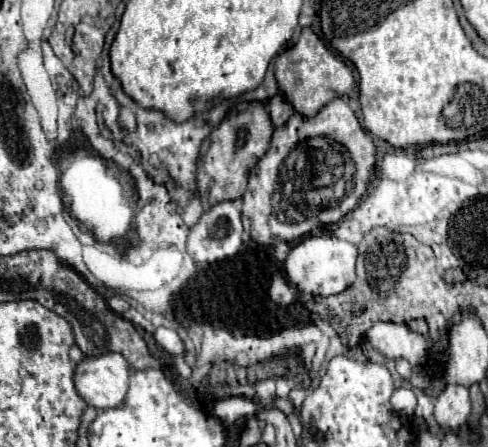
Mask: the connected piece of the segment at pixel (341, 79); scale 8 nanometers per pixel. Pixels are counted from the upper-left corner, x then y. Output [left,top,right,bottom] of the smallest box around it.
[274,27,356,117]

